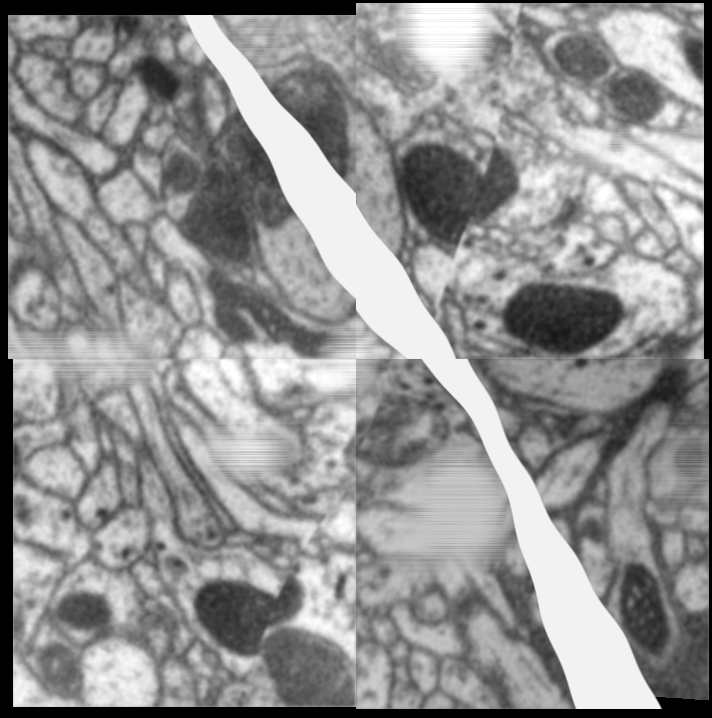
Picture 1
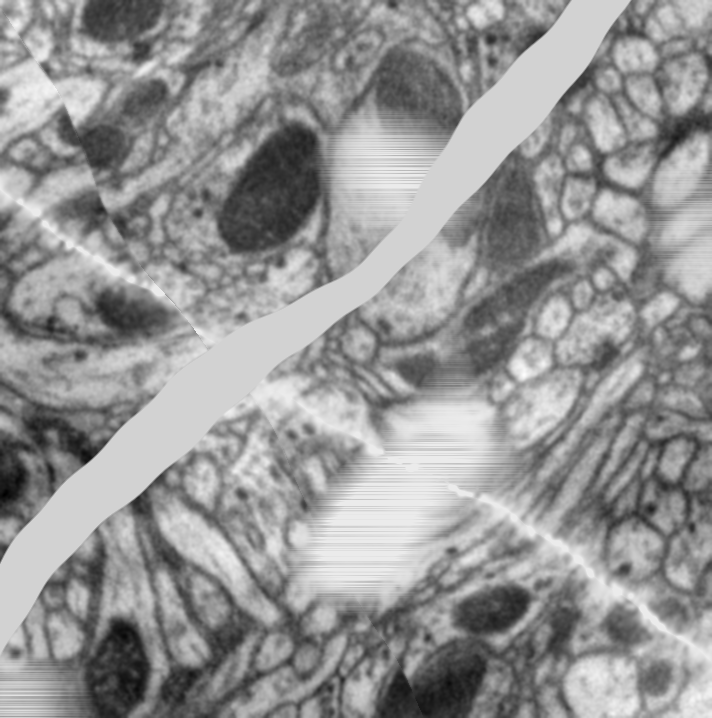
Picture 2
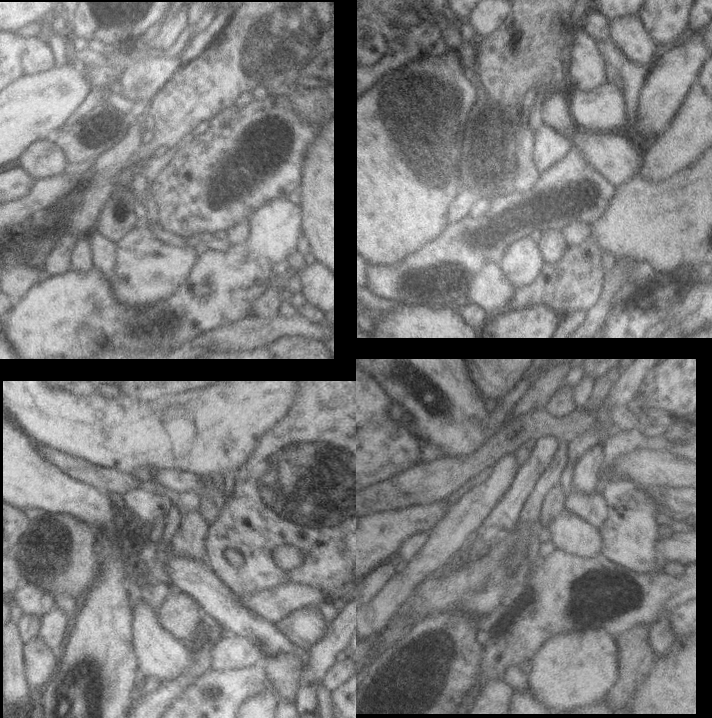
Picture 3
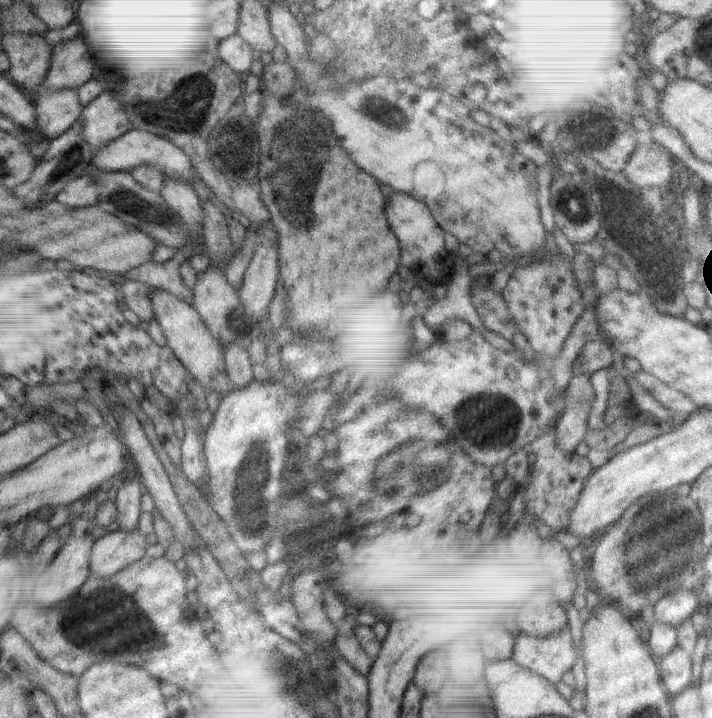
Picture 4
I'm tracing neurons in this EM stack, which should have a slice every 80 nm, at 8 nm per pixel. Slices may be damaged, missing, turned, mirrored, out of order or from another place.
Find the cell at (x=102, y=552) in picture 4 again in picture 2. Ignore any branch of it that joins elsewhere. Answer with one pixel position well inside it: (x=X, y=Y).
(x=634, y=552)

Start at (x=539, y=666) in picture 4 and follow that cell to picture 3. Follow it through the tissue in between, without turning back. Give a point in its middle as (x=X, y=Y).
(x=162, y=654)

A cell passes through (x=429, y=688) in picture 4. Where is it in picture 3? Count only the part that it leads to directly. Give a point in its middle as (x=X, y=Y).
(x=285, y=669)

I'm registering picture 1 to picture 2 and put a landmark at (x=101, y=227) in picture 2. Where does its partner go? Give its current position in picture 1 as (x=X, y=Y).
(x=626, y=213)

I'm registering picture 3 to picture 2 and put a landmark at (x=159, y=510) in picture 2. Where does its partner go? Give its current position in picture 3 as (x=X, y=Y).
(x=150, y=539)

